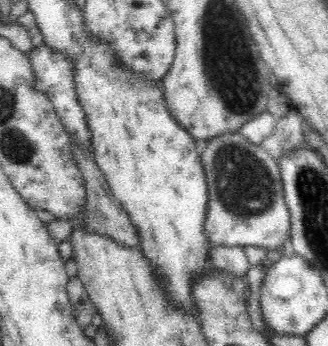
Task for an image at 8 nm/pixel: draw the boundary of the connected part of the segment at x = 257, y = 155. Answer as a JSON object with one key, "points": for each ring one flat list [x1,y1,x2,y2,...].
{"points":[[239,131,209,138,200,156,207,181,209,200,205,208,205,235,214,246,259,246,271,250,290,243,289,209,285,203,280,167,260,145,251,144]]}

